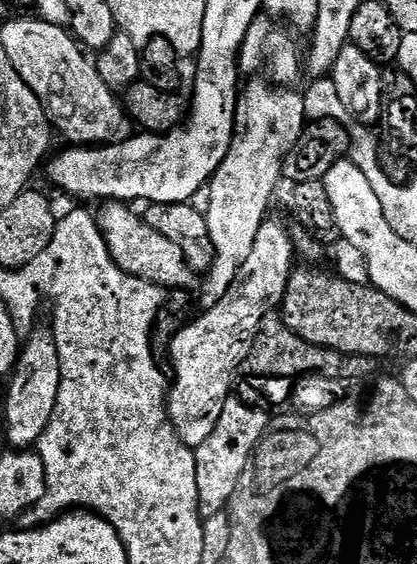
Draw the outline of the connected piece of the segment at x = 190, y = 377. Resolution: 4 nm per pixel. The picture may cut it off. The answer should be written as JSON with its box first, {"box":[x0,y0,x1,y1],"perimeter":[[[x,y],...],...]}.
{"box":[168,215,294,450],"perimeter":[[[275,215],[269,216],[262,223],[262,227],[258,227],[254,251],[250,251],[250,259],[246,259],[236,282],[228,288],[226,295],[222,295],[218,303],[207,306],[201,317],[199,314],[188,322],[185,329],[178,331],[170,358],[170,369],[176,372],[176,378],[171,378],[168,391],[168,420],[176,428],[180,440],[192,450],[196,450],[199,445],[206,443],[206,439],[210,439],[210,435],[214,435],[214,427],[218,427],[218,419],[222,419],[222,407],[228,402],[228,398],[233,396],[234,382],[242,363],[250,355],[256,336],[260,334],[260,324],[265,317],[281,308],[284,292],[294,268],[292,257],[294,258],[294,250],[289,226],[284,226]]]}

